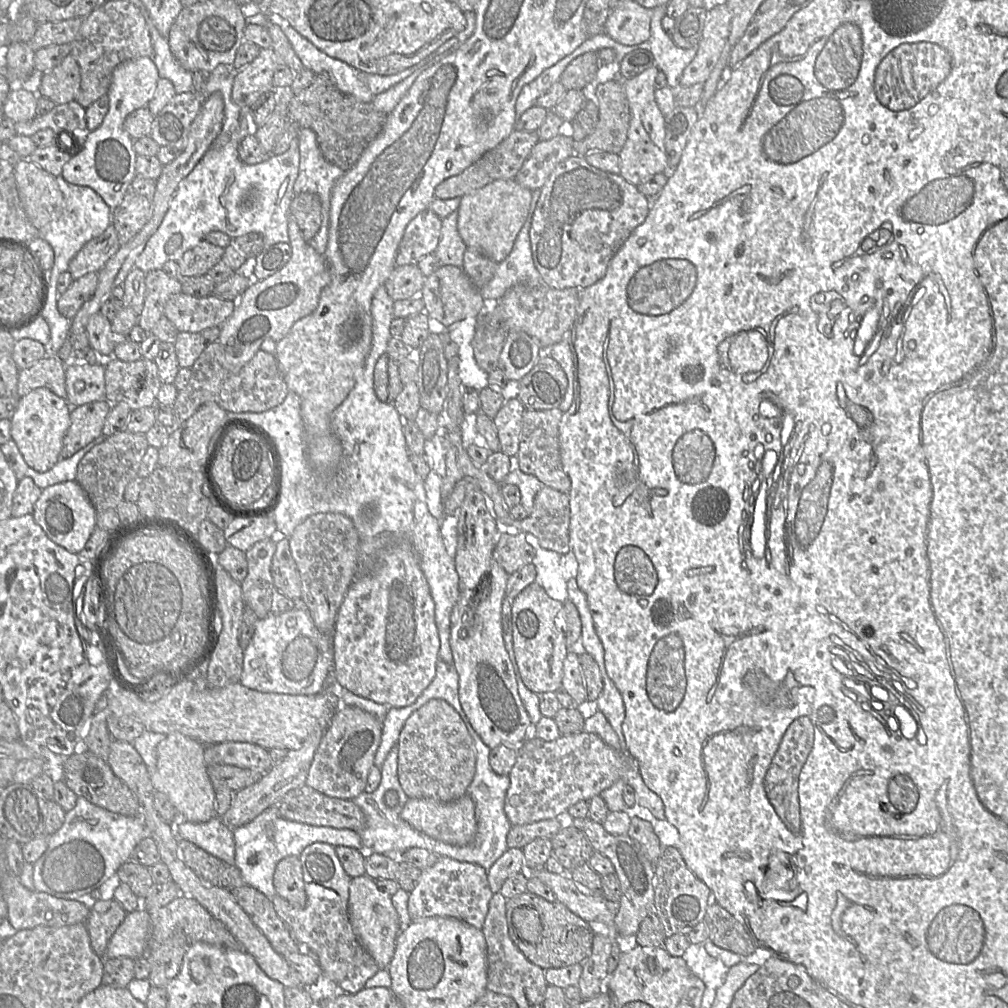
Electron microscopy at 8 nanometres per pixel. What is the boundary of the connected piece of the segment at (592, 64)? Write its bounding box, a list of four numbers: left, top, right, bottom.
[559,52,598,90]

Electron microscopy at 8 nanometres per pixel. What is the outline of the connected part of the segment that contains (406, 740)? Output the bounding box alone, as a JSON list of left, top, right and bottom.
[398,699,476,802]

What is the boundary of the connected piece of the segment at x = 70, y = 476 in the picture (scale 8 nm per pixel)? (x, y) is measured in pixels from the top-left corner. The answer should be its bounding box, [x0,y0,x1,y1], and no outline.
[25,435,108,489]

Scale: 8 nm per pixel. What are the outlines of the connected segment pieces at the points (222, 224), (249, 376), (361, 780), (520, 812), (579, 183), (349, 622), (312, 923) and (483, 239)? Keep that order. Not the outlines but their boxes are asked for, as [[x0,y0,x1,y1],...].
[[134,72,300,273],[172,341,289,422],[306,705,382,799],[504,731,639,825],[529,155,649,290],[332,543,440,707],[271,842,380,994],[457,179,532,262]]

